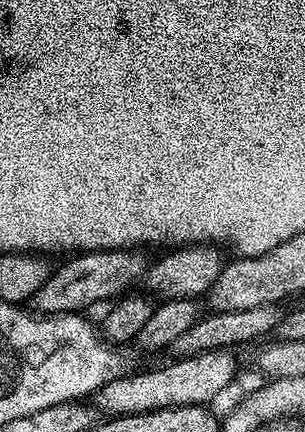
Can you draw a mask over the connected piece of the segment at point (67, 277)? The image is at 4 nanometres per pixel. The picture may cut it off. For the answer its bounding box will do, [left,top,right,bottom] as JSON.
[30,249,150,315]

